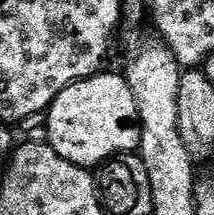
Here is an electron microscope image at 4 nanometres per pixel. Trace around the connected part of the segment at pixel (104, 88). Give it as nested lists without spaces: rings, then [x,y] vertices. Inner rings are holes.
[[[109,70],[103,71],[97,76],[90,76],[87,80],[75,80],[73,84],[69,84],[50,103],[44,116],[45,120],[45,139],[54,147],[56,154],[60,154],[60,158],[78,164],[87,170],[93,169],[93,164],[101,166],[119,154],[137,153],[142,142],[142,125],[138,123],[136,98],[128,86],[125,75],[113,76]]]

